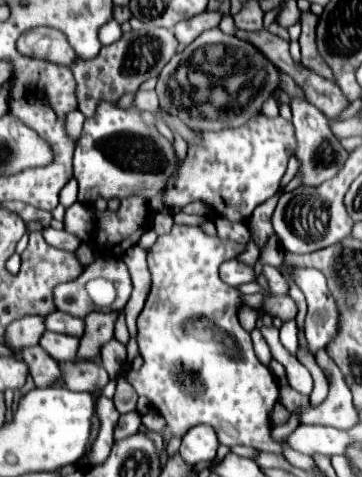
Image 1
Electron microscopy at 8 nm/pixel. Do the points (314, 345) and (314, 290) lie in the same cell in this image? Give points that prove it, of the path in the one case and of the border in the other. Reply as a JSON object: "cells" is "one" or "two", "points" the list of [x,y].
{"cells":"one","points":[[310,318]]}

